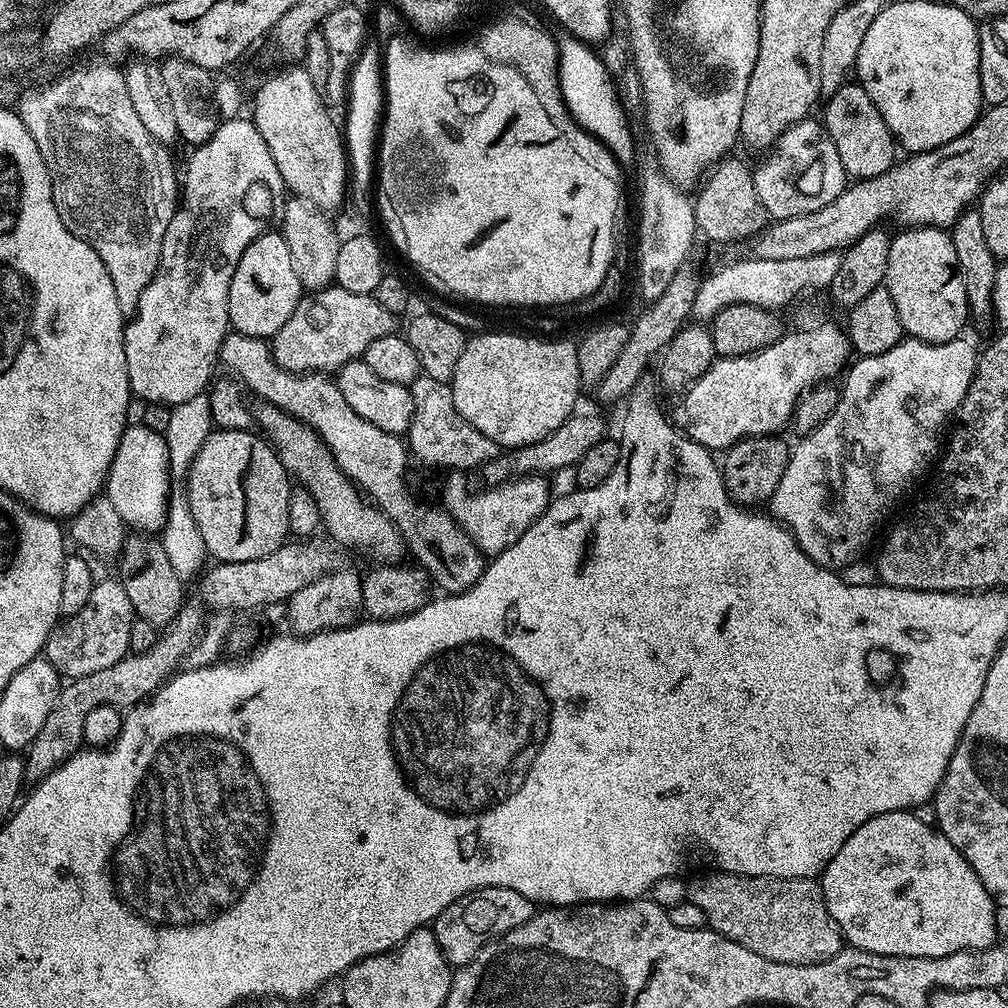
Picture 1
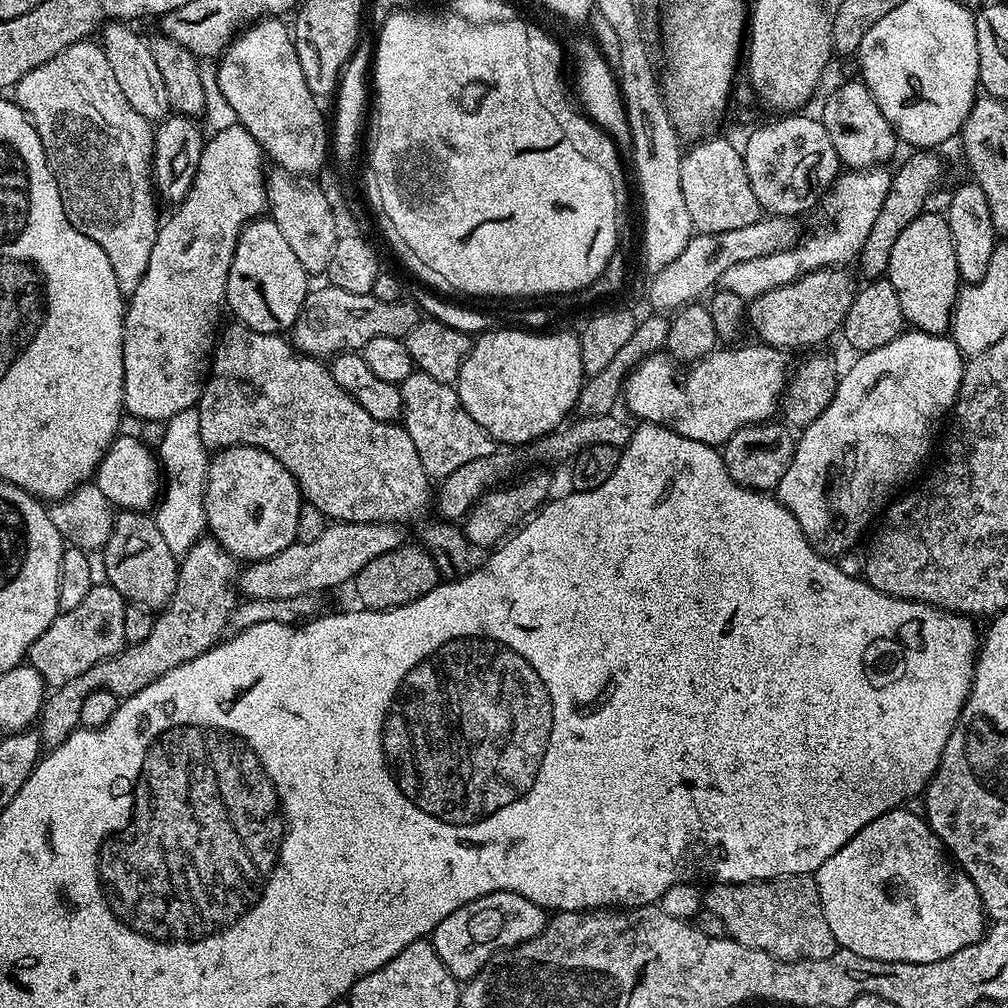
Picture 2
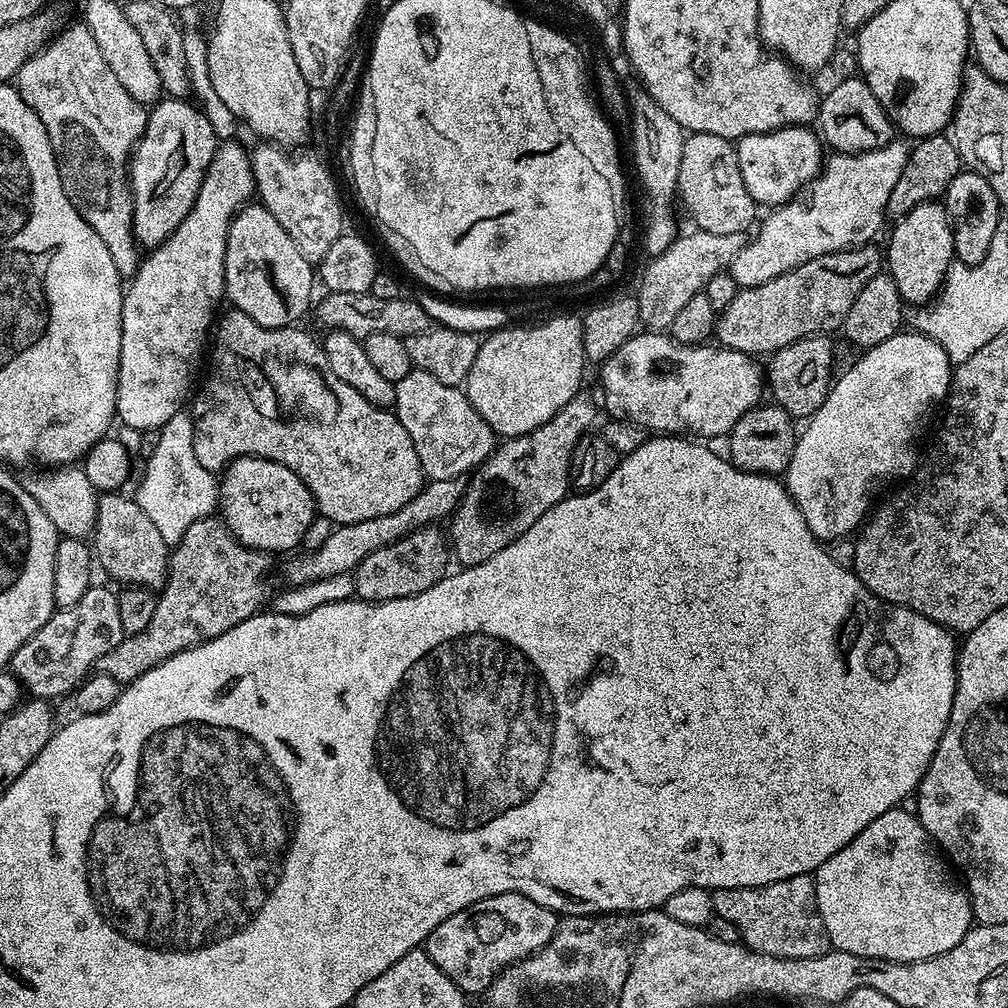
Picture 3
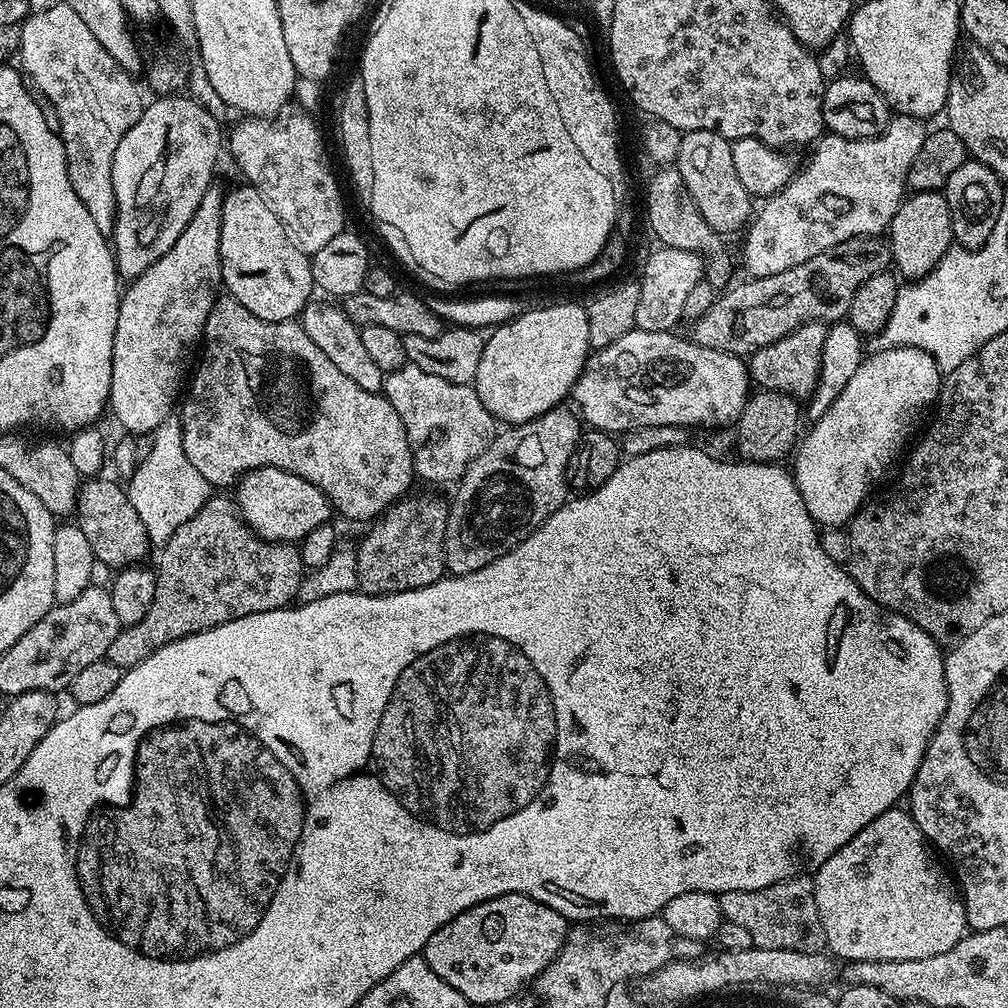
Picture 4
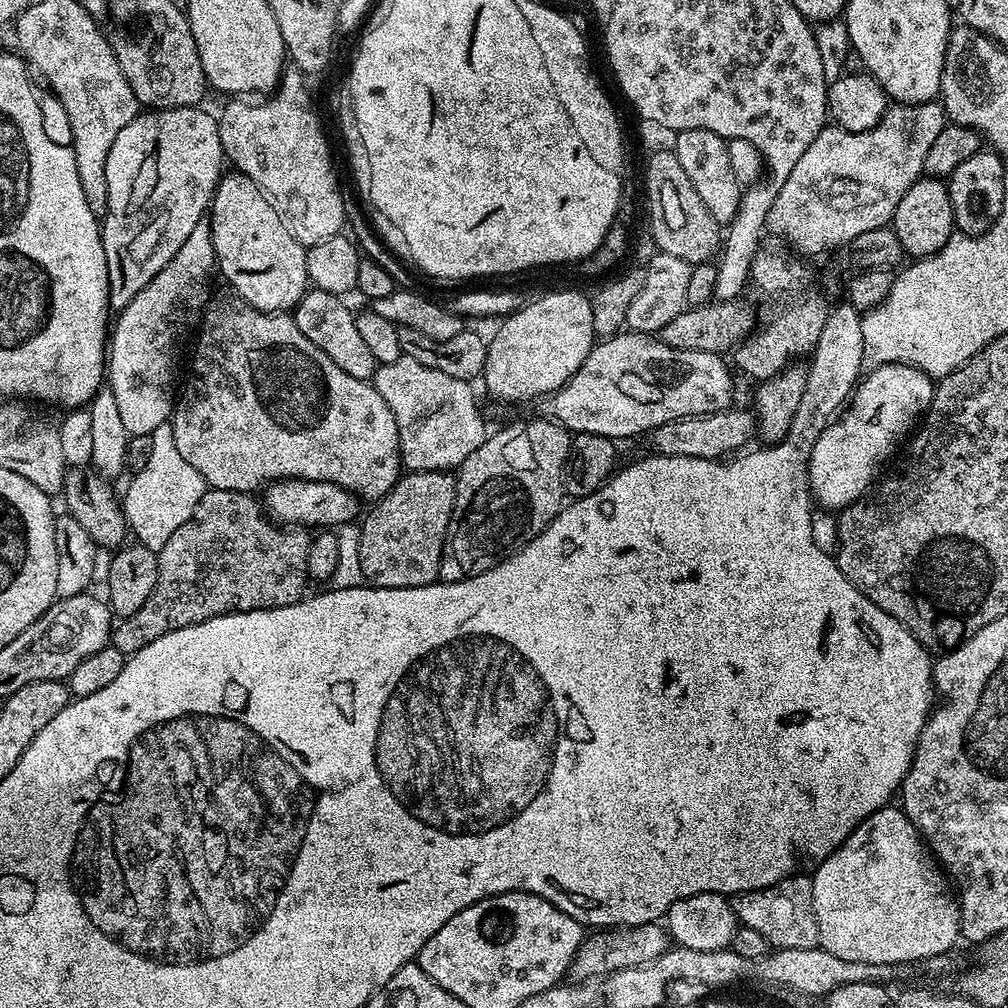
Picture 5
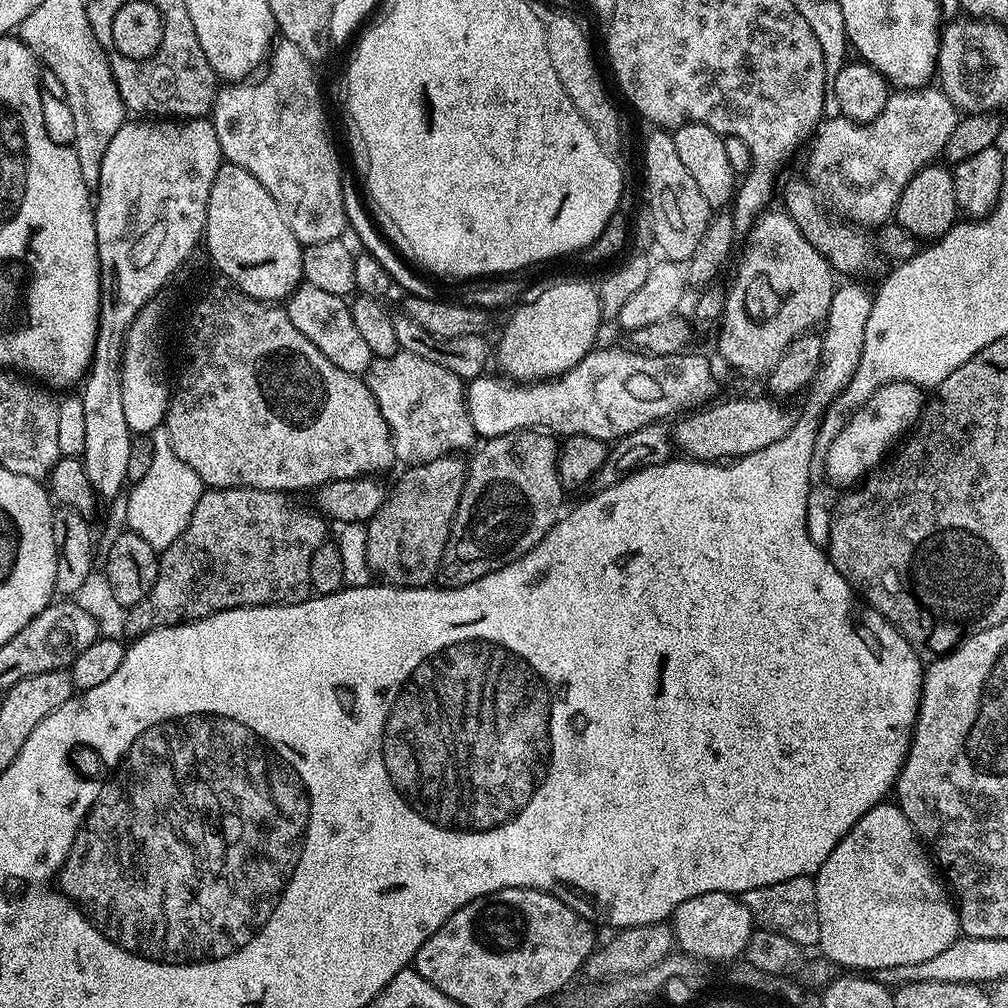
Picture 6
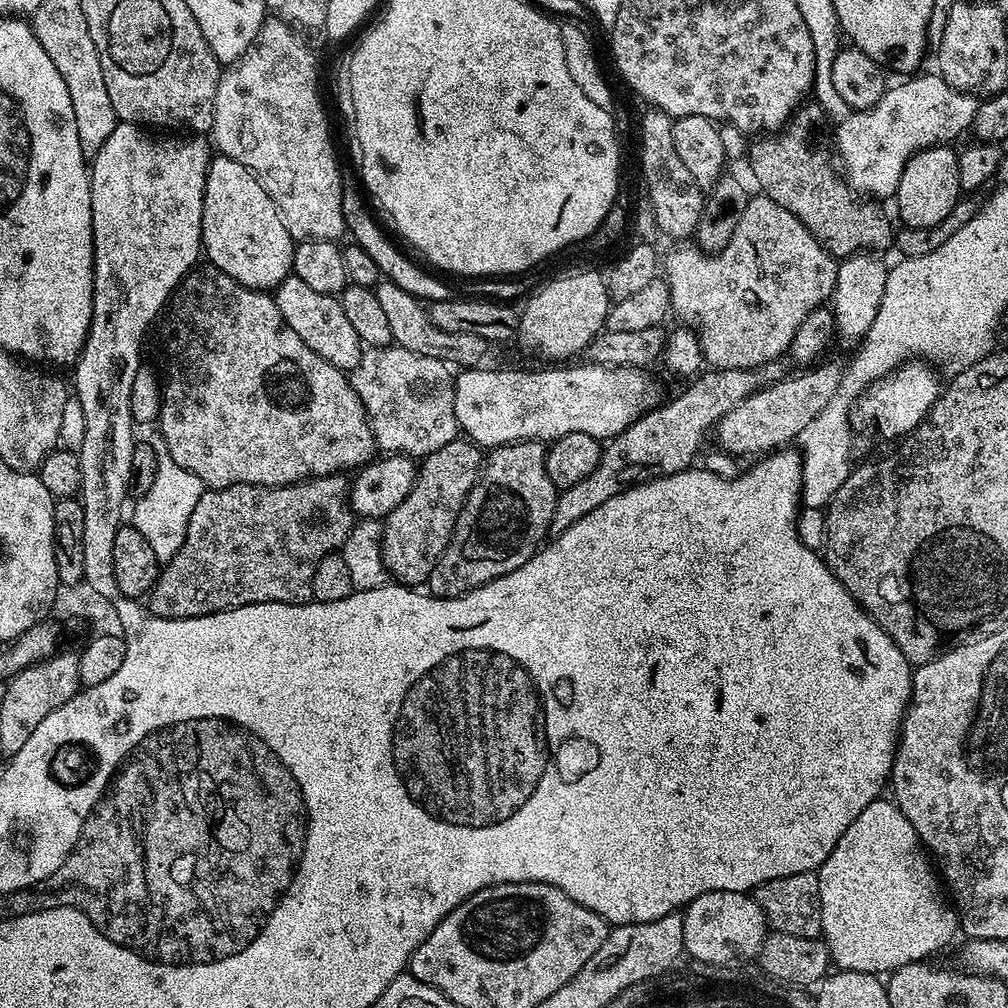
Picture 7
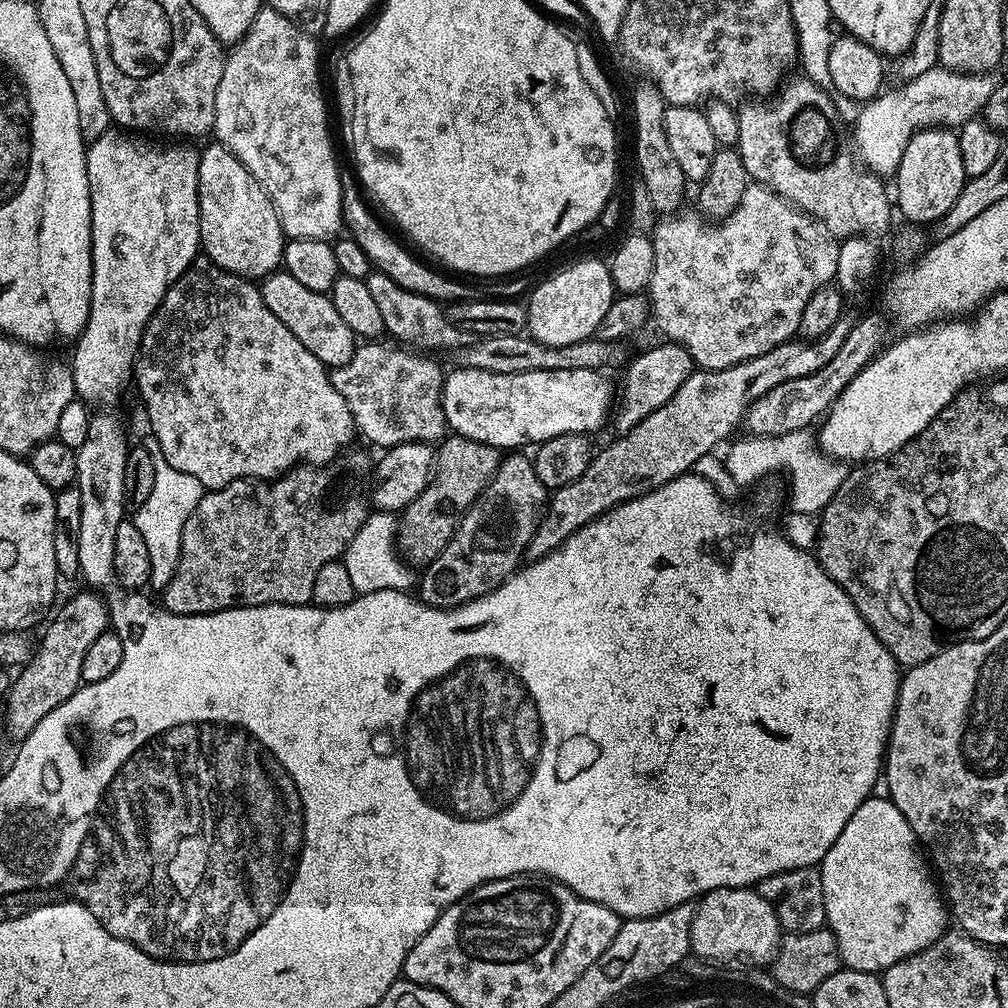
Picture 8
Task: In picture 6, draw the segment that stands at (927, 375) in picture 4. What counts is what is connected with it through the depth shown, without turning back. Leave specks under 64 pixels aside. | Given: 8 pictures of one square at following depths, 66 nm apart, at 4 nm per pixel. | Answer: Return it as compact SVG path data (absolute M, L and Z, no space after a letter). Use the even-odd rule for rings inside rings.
M905 380L881 384L880 389L863 406L853 411L844 429L827 445L824 468L829 478L843 486L852 486L863 480L889 455L888 447L896 439L899 441L919 421L925 407L925 393L917 385Z

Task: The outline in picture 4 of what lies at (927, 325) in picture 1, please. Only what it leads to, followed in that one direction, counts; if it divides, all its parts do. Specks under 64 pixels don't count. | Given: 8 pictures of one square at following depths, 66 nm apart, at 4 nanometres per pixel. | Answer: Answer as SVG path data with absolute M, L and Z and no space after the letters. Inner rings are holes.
M943 191L912 192L900 203L886 232L892 246L892 263L901 277L915 282L926 275L953 247L950 206ZM904 275L904 276L903 276Z

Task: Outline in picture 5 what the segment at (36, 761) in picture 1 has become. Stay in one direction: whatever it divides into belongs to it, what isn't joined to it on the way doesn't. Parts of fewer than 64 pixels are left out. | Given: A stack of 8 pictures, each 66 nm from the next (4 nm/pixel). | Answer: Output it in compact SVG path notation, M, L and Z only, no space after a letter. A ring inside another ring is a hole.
M208 488L194 506L194 514L174 534L158 553L158 582L146 598L138 614L123 617L113 627L111 647L119 648L125 658L133 656L142 646L150 646L162 634L201 624L227 612L253 612L263 608L281 608L305 599L304 587L310 584L306 554L310 554L312 536L300 526L277 526L266 515L261 501L250 492Z

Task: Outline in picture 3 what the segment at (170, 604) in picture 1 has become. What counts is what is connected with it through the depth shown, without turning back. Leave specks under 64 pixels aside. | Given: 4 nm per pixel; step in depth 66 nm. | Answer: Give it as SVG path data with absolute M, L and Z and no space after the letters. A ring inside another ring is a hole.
M123 491L105 492L96 501L96 530L90 537L94 558L106 566L113 581L121 580L121 585L159 590L168 577L170 546L146 510L131 495L124 495Z

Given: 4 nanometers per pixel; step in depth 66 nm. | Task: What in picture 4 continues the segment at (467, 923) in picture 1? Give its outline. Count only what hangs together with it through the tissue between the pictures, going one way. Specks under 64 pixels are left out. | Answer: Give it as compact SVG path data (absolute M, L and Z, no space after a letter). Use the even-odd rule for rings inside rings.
M506 894L505 896L490 898L486 902L470 906L465 912L458 914L450 922L446 922L446 926L439 928L430 938L430 942L426 942L422 955L424 961L430 966L430 970L434 970L434 974L438 974L438 978L442 978L442 982L450 982L450 986L454 986L454 990L458 990L458 994L462 994L462 998L466 998L469 1005L488 1004L488 1006L494 1006L503 1000L511 1000L521 990L527 989L524 987L527 984L529 987L536 977L540 975L540 972L546 970L546 966L550 966L550 962L558 954L558 950L562 950L564 940L568 936L569 927L570 921L568 917L561 914L558 910L554 910L550 906L546 906L529 896Z

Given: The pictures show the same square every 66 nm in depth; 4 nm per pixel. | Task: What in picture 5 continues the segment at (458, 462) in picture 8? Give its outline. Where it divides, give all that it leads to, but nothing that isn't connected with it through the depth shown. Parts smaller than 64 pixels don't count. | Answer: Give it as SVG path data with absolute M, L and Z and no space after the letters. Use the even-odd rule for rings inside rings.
M408 472L397 480L383 500L377 500L360 524L358 554L362 558L364 584L374 588L421 588L440 580L440 563L452 507L456 501L456 477L452 472Z

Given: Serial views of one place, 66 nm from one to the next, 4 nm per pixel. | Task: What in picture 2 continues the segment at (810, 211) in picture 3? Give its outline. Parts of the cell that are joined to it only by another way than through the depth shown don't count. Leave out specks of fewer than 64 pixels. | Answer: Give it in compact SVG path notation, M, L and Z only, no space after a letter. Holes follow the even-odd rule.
M884 166L841 171L830 189L832 204L836 207L836 228L816 232L813 236L805 235L793 248L766 254L762 258L750 258L750 262L738 262L738 266L730 266L730 270L726 270L724 275L722 288L745 298L755 298L778 286L786 286L799 276L805 276L819 268L835 268L847 265L847 260L855 261L878 212L882 210L887 191L890 190L892 175Z

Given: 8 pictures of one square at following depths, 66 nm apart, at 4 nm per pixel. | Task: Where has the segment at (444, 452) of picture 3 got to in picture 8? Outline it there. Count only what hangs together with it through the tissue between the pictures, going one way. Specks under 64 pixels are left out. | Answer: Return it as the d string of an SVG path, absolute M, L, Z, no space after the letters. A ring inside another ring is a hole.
M380 342L361 343L354 358L350 358L346 366L331 369L332 384L346 398L359 435L365 436L370 443L377 444L380 450L397 448L399 444L443 441L446 436L446 425L441 392L444 389L445 369L442 370L434 361L427 360L424 357L427 355L417 354L400 346L392 347L396 348L383 348Z

